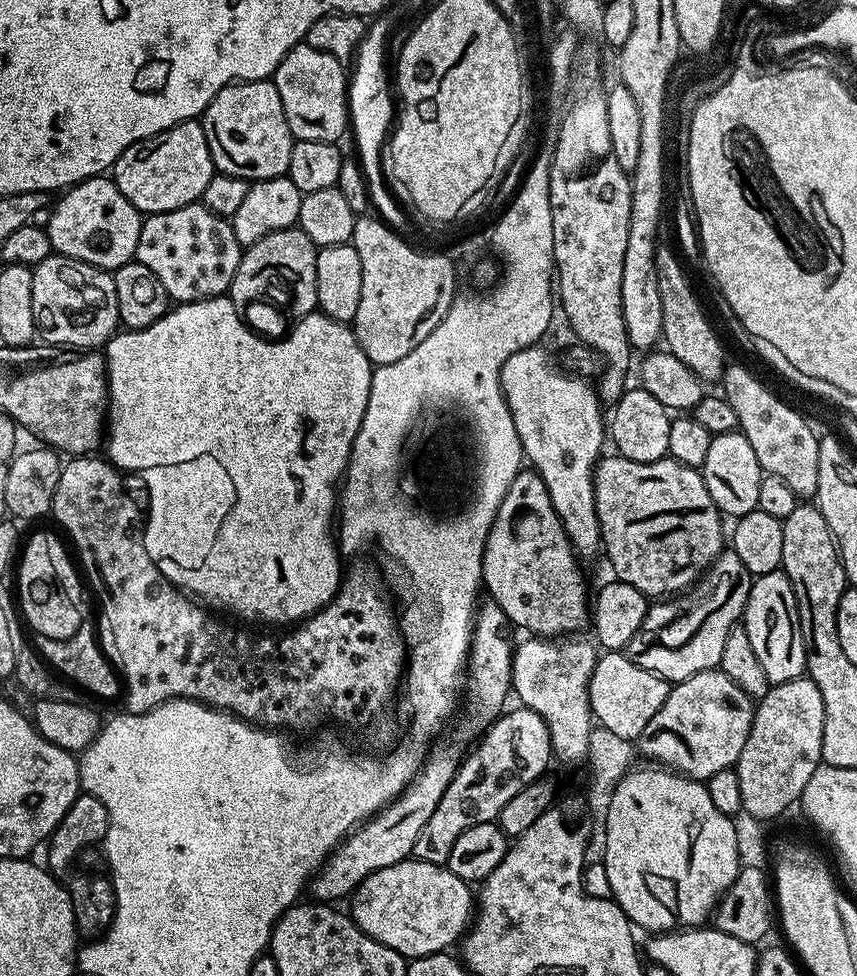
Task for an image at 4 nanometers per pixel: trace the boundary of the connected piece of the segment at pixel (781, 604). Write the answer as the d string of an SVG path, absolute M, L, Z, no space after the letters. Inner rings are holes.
M782 570L755 577L748 601L744 607L742 623L754 646L754 655L766 670L769 685L799 680L805 675L806 646L802 638L802 626L798 618L796 595L790 578Z

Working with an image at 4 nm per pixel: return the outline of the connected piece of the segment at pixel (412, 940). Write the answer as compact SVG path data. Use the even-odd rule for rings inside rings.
M409 858L367 876L350 897L350 915L367 936L382 942L382 946L390 946L398 955L405 958L429 956L451 949L451 944L455 940L457 943L468 931L474 916L474 892L468 888L471 888L469 881L458 878L445 865Z

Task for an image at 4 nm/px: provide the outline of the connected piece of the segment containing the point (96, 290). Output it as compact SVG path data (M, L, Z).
M53 254L32 268L32 277L34 322L41 341L76 348L72 350L96 350L116 335L120 315L116 277L111 271Z

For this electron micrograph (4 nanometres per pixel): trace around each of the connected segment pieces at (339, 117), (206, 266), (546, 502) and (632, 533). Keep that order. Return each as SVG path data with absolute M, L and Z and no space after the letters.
M307 42L295 44L274 73L278 98L282 98L282 110L296 140L306 142L337 143L344 128L349 127L349 81L345 65L322 50L314 50Z
M203 203L187 204L178 210L154 212L143 217L138 246L136 247L135 263L146 266L166 286L169 301L189 304L195 300L208 300L212 296L225 295L234 278L234 270L238 270L238 262L242 246L238 238L234 238L231 223L225 217L216 216Z
M521 470L514 478L484 547L483 587L487 595L506 614L509 625L525 628L536 638L560 638L571 633L590 616L590 592L584 585L581 561L573 548L554 506L550 494L535 470Z
M619 454L611 455L605 455L597 463L596 473L593 476L594 504L596 506L596 513L598 514L598 522L600 523L602 552L603 555L608 555L608 564L612 567L611 575L615 579L634 586L634 590L638 590L642 595L649 598L672 598L677 594L683 593L685 590L691 589L696 581L707 572L709 566L712 565L712 561L718 559L721 552L725 551L726 548L726 528L724 532L723 524L725 521L722 519L720 509L716 507L714 498L710 498L710 490L706 490L706 482L703 475L697 469L680 464L671 458L665 458L658 462L634 462L630 458Z

